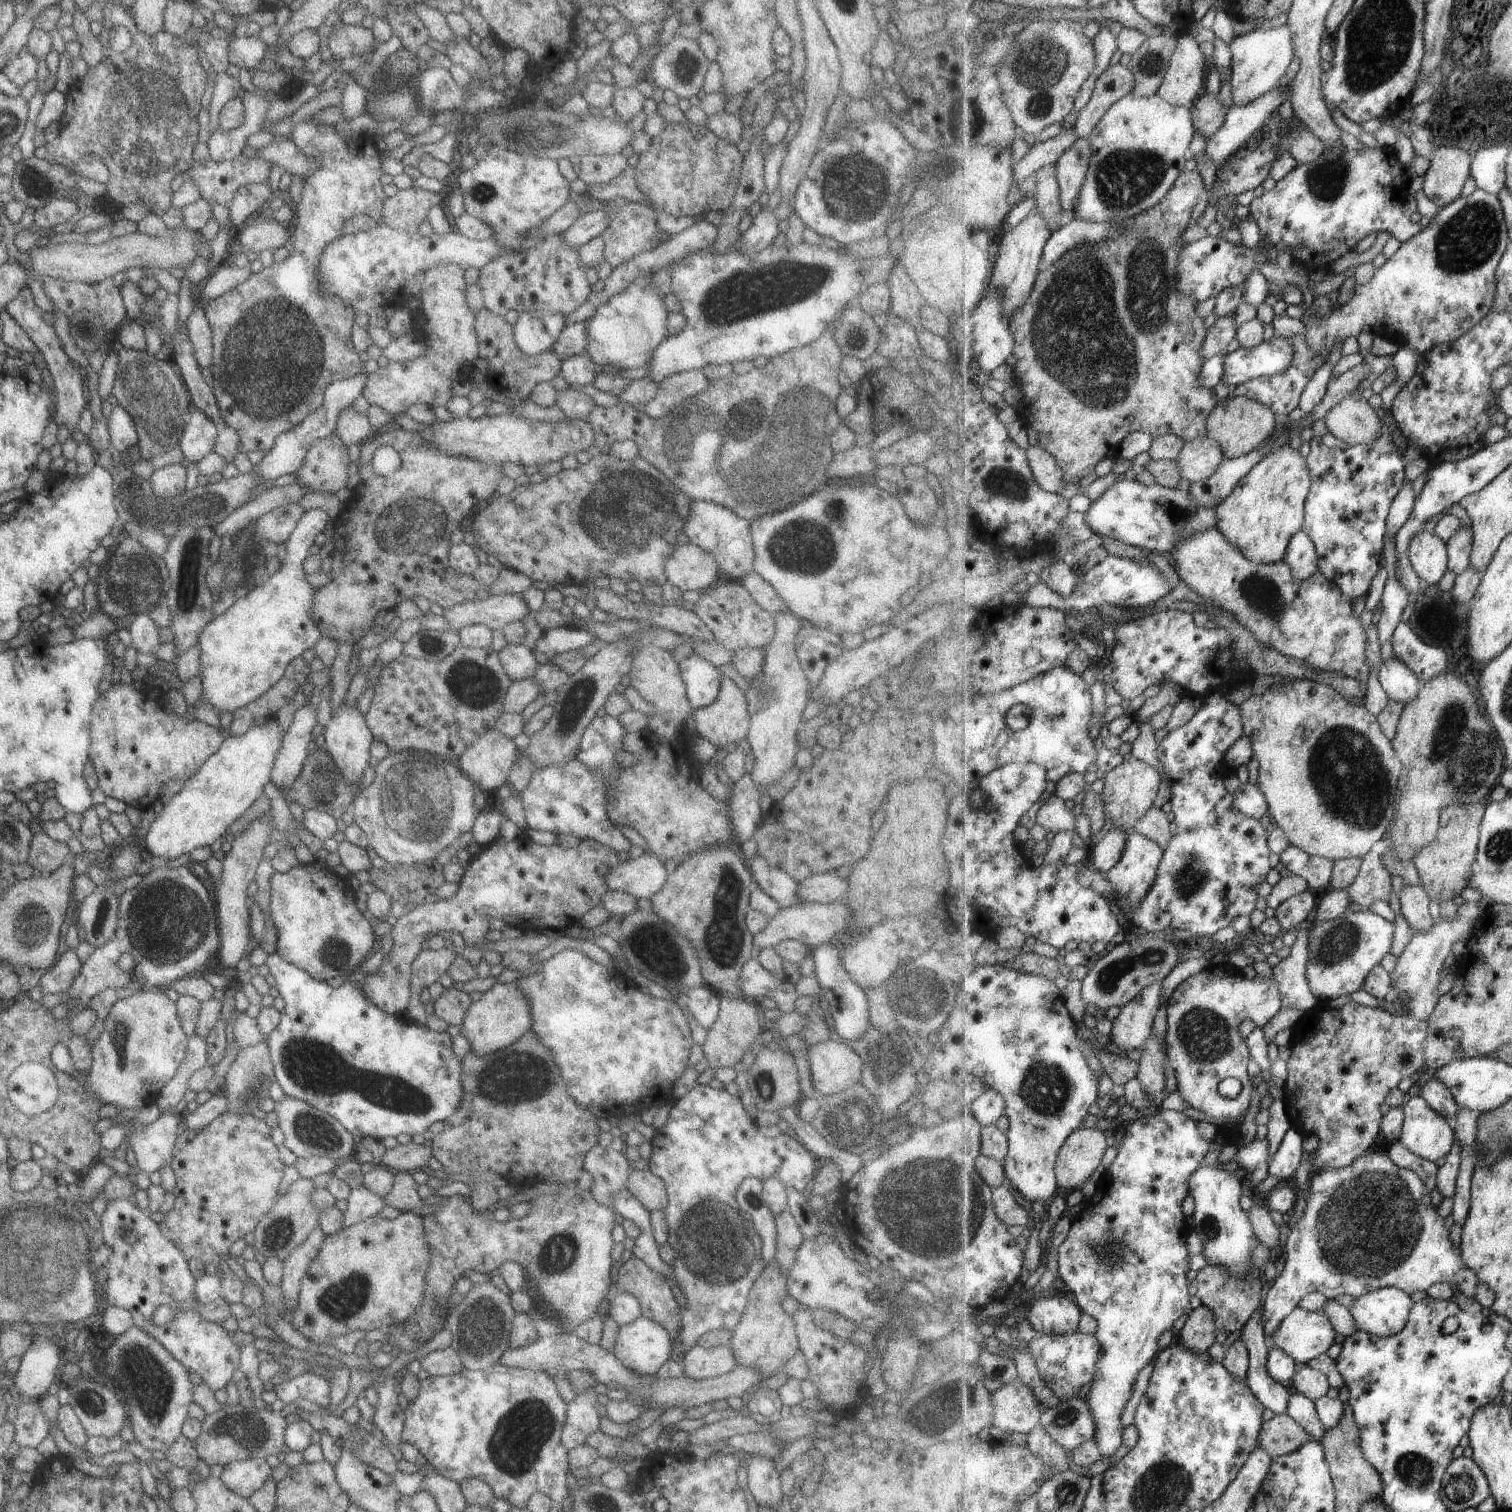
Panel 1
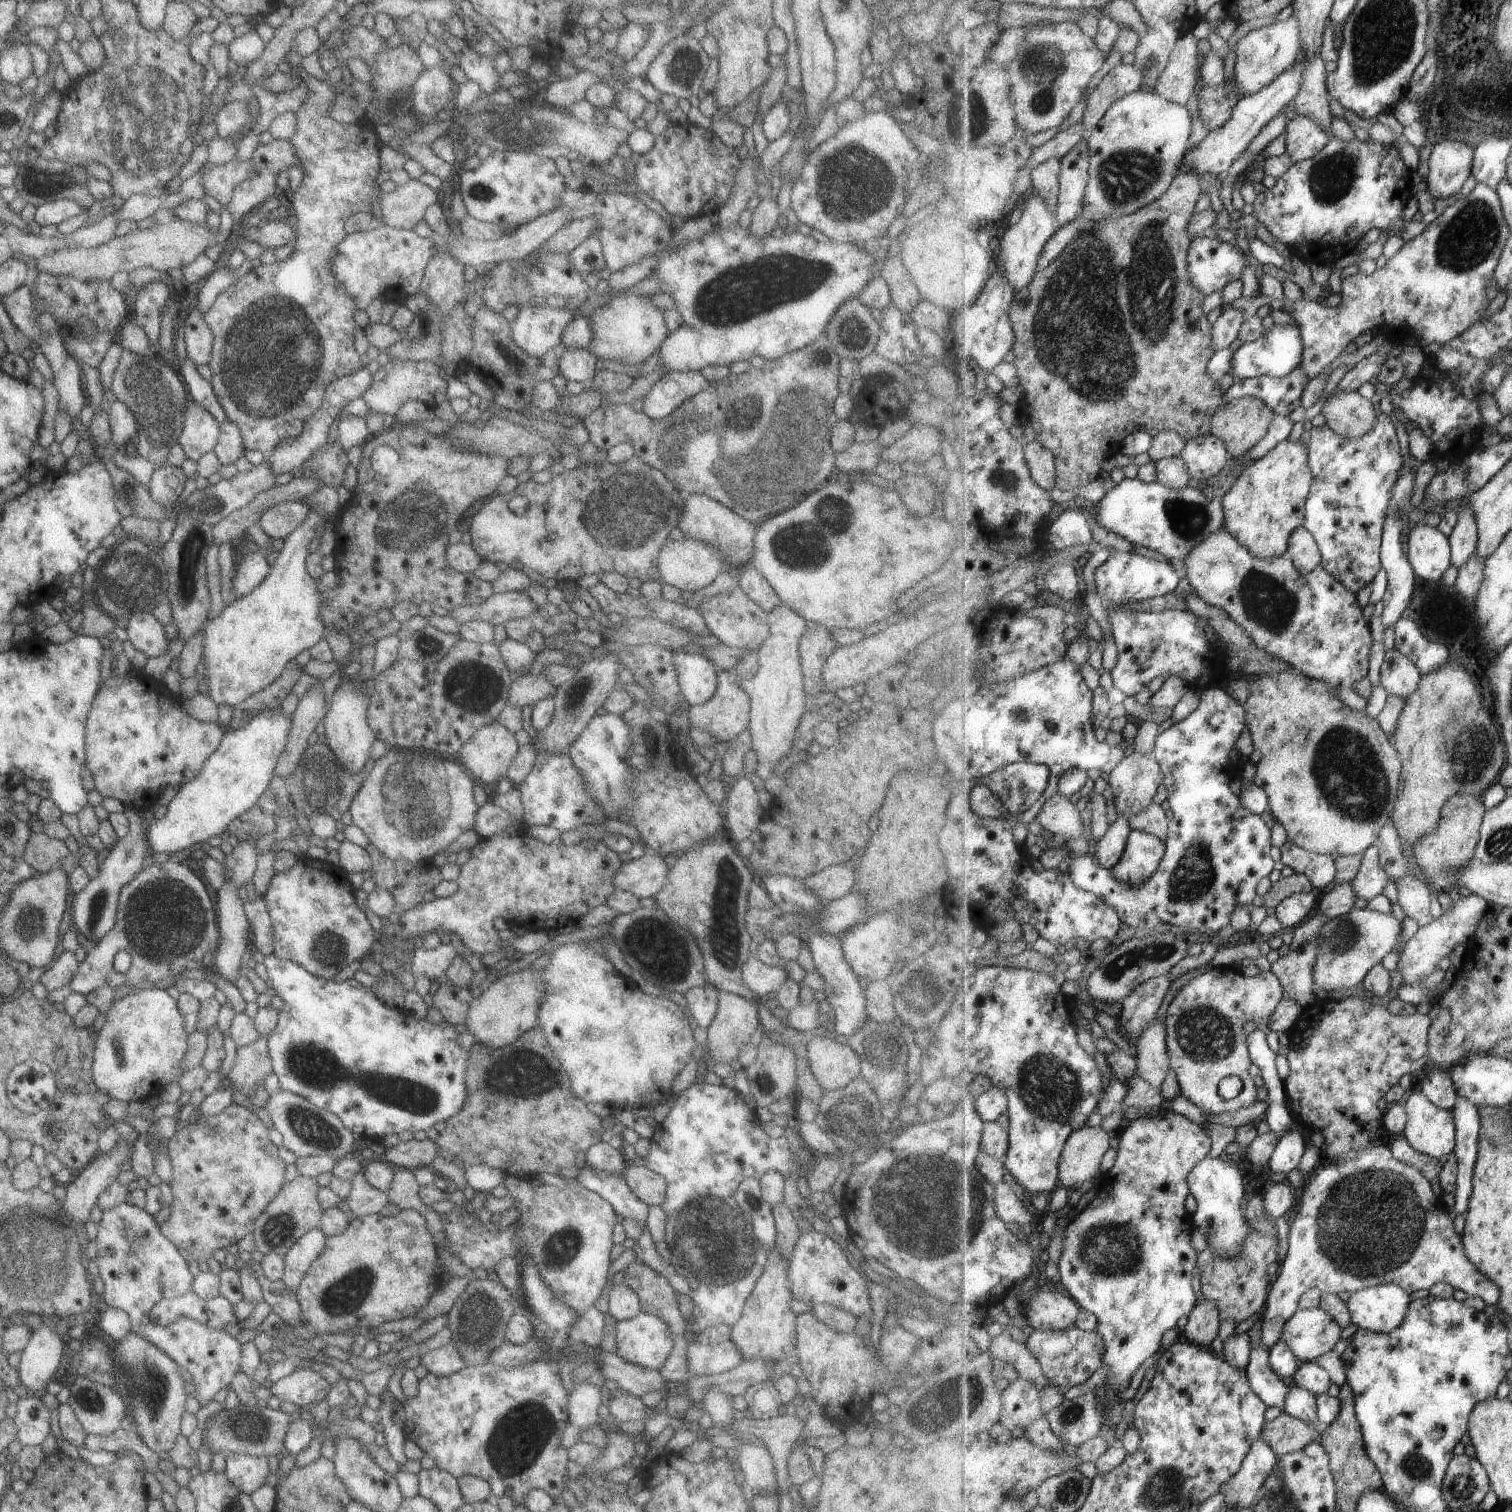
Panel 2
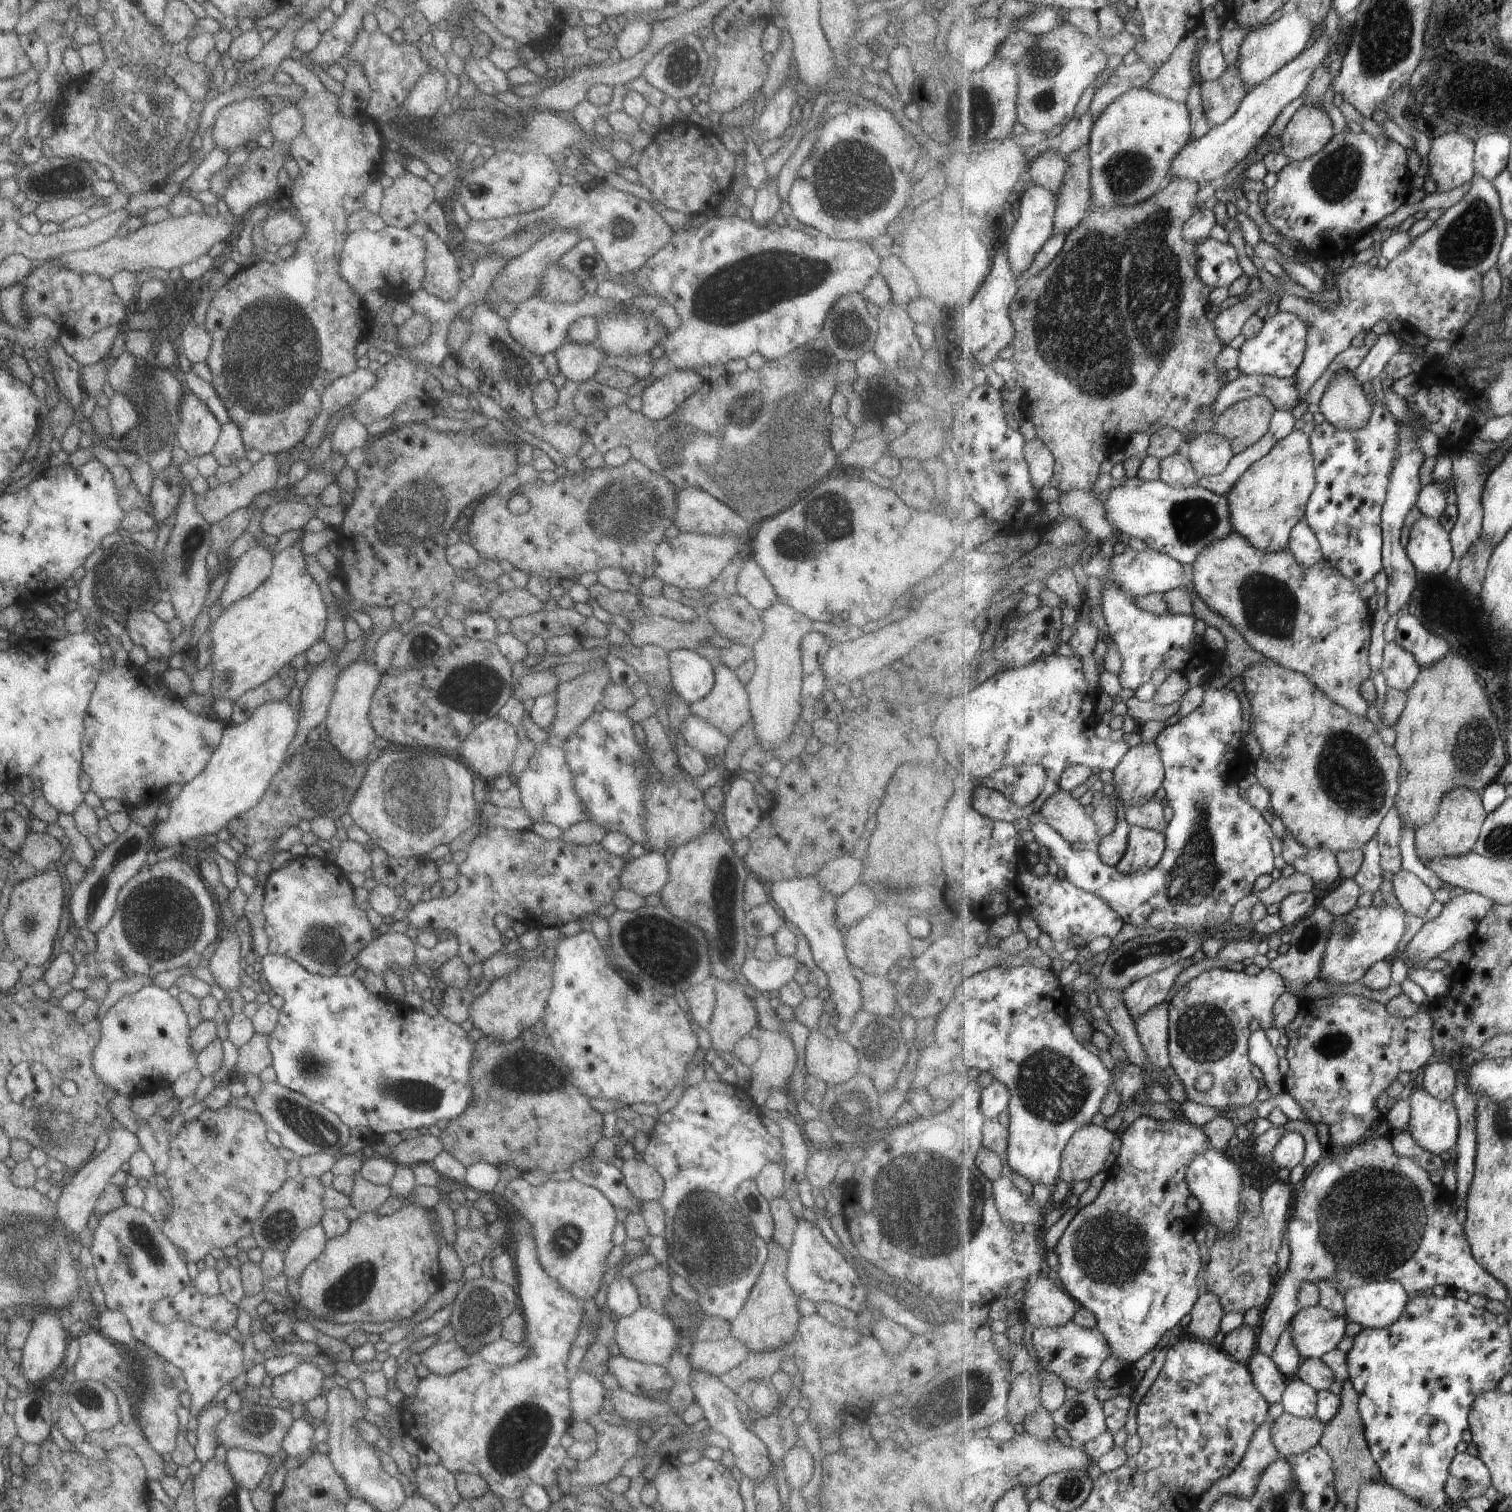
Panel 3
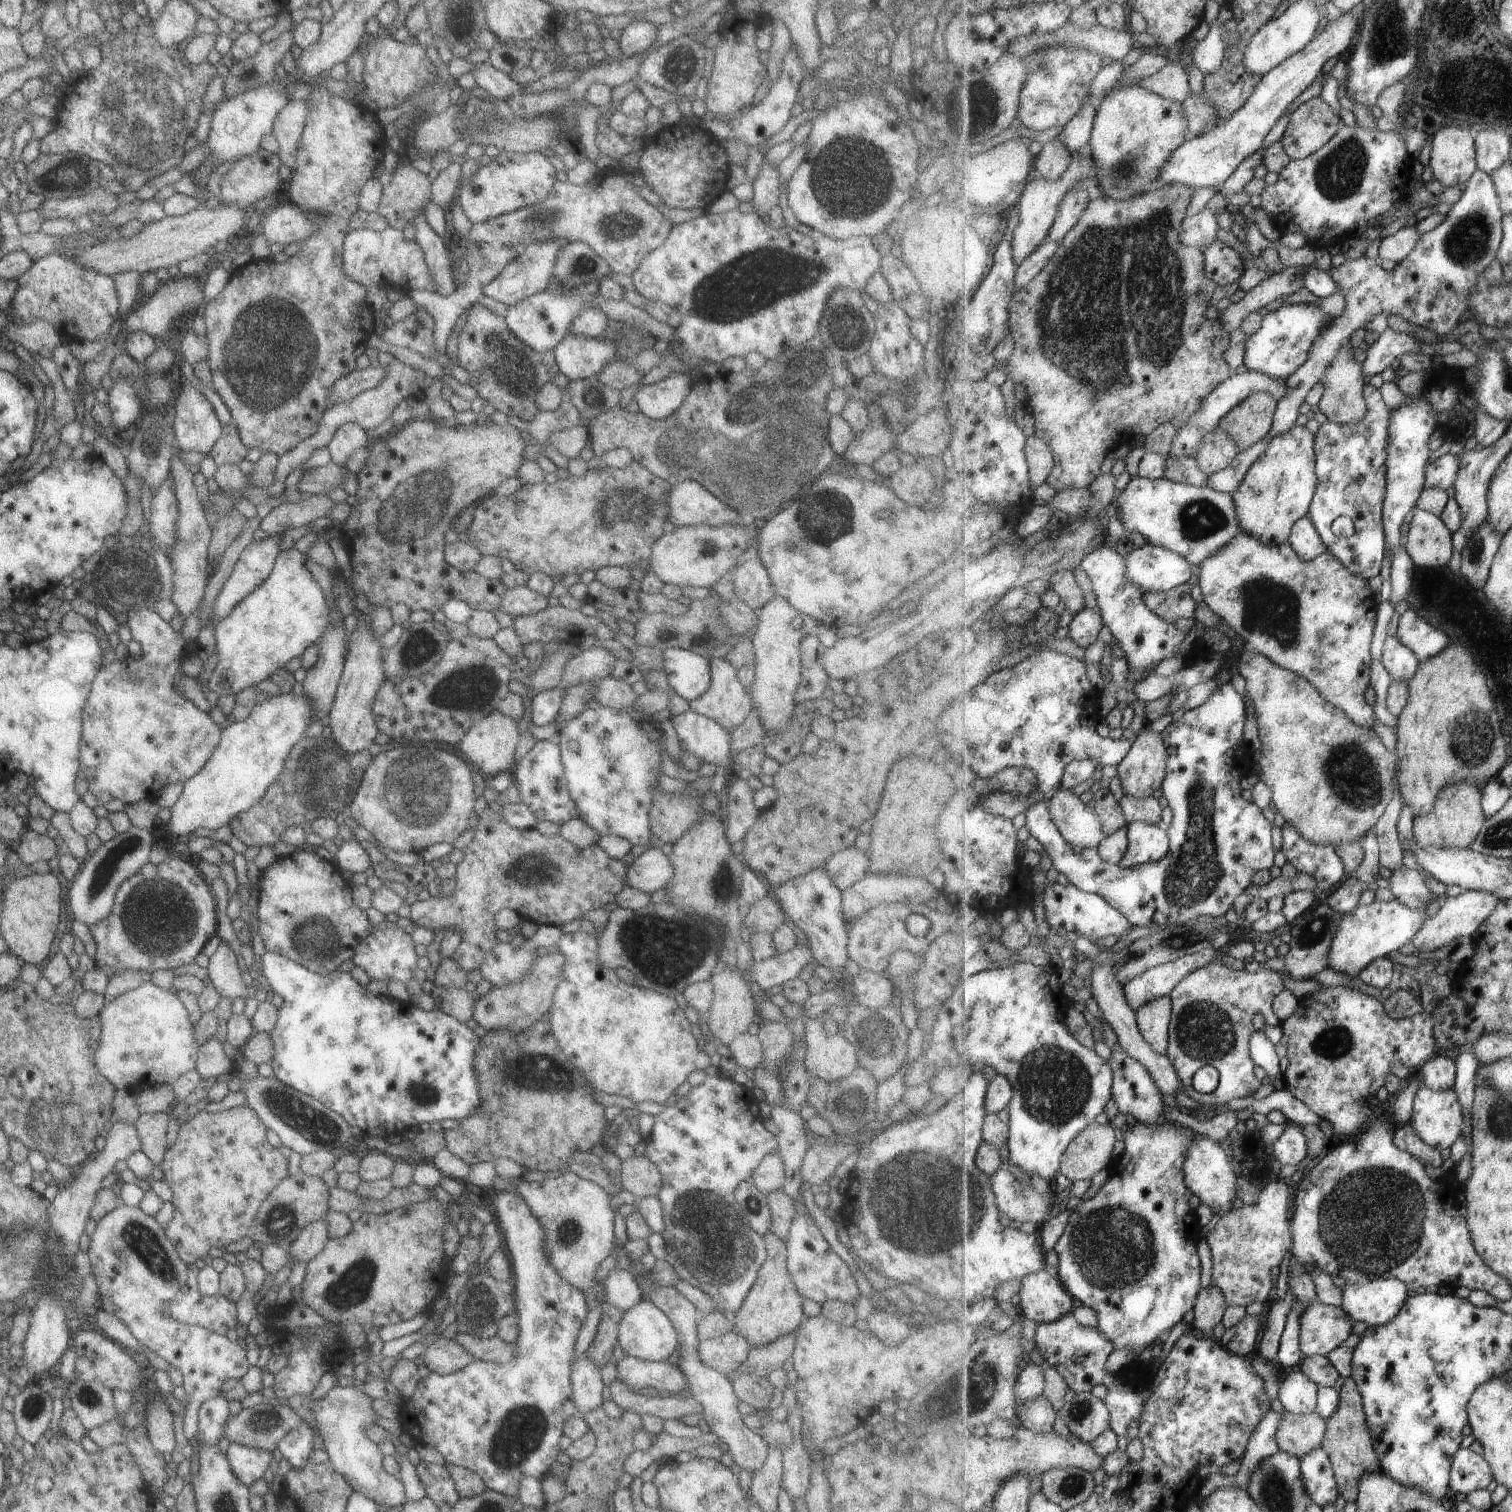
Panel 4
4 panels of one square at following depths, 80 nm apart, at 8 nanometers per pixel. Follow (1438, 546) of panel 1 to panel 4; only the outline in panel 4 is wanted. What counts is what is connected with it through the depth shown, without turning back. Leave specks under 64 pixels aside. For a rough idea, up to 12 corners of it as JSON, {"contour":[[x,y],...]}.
{"contour":[[1417,508],[1406,549],[1421,568],[1443,568],[1453,556],[1452,529]]}

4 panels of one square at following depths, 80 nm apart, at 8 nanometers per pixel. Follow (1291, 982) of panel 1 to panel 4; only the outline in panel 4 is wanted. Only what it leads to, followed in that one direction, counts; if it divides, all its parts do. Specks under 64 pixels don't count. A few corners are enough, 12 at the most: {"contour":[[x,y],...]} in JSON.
{"contour":[[1327,903],[1290,930],[1289,952],[1261,968],[1294,980],[1329,967],[1343,915]]}

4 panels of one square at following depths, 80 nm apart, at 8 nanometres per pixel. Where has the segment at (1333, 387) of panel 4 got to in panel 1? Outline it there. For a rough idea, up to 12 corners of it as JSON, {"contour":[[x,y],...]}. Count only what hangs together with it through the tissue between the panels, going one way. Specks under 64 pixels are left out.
{"contour":[[1347,397],[1326,416],[1328,432],[1371,445],[1384,422],[1367,400]]}

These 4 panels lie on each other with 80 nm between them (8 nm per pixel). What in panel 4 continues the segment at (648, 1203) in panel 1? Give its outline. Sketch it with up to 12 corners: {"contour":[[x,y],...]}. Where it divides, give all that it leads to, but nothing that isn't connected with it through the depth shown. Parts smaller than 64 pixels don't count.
{"contour":[[644,1156],[620,1161],[622,1190],[635,1198],[655,1197],[659,1171]]}

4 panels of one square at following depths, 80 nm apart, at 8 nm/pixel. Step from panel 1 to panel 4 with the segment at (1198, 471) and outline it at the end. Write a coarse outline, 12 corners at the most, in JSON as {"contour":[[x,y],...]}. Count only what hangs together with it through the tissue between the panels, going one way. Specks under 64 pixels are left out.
{"contour":[[1225,429],[1204,436],[1193,457],[1211,476],[1240,450]]}

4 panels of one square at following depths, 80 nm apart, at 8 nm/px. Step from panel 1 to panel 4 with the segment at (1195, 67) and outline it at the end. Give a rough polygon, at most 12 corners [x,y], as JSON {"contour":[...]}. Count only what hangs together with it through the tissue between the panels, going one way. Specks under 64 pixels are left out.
{"contour":[[1169,61],[1139,86],[1180,103],[1192,94],[1189,71]]}

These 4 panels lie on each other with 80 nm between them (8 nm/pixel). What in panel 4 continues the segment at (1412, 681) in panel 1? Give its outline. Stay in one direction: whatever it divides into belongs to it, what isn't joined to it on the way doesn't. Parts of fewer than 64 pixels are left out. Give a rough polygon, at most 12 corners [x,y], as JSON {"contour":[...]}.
{"contour":[[1388,637],[1382,663],[1395,681],[1409,682],[1418,656]]}

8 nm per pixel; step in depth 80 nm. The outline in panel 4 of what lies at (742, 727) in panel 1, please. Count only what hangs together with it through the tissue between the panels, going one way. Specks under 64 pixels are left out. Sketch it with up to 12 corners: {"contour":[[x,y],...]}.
{"contour":[[709,660],[706,691],[689,709],[727,732],[749,714],[736,668]]}

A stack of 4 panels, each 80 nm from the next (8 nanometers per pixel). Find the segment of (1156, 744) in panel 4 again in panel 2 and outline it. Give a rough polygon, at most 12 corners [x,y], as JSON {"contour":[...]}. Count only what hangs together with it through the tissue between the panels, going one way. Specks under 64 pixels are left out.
{"contour":[[1133,752],[1109,773],[1116,812],[1131,820],[1153,804],[1164,773]]}

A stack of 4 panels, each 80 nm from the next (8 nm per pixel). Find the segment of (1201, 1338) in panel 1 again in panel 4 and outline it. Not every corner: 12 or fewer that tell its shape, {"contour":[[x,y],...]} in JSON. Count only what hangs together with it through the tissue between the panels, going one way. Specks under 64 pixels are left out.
{"contour":[[1209,1285],[1194,1306],[1190,1330],[1203,1336],[1221,1324],[1224,1292]]}

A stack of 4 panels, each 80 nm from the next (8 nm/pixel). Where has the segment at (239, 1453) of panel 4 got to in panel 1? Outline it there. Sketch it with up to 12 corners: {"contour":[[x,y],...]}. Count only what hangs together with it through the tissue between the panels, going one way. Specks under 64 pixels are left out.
{"contour":[[265,1458],[228,1462],[219,1479],[240,1497],[269,1478]]}

